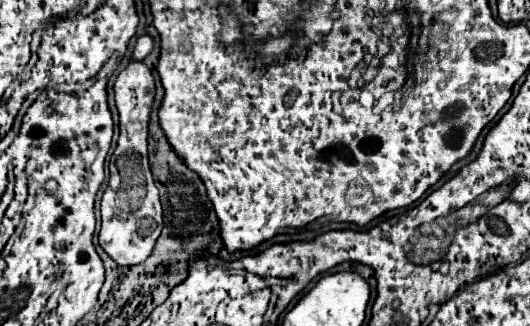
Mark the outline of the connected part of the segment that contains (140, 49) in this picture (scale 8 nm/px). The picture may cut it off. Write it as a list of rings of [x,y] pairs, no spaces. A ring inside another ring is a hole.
[[[145,34],[145,36],[137,38],[135,48],[133,48],[133,60],[143,60],[151,52],[151,48],[153,48],[153,38],[151,36]]]

